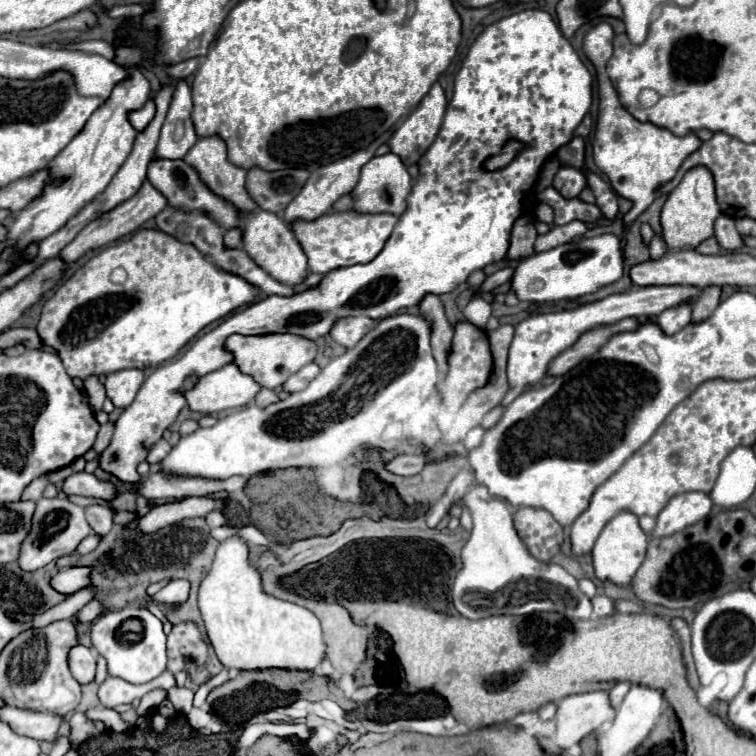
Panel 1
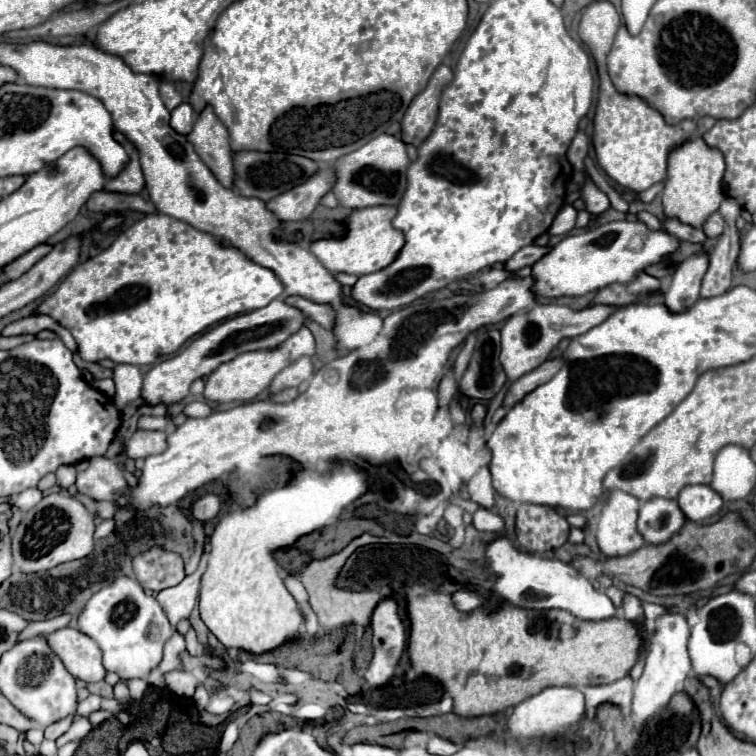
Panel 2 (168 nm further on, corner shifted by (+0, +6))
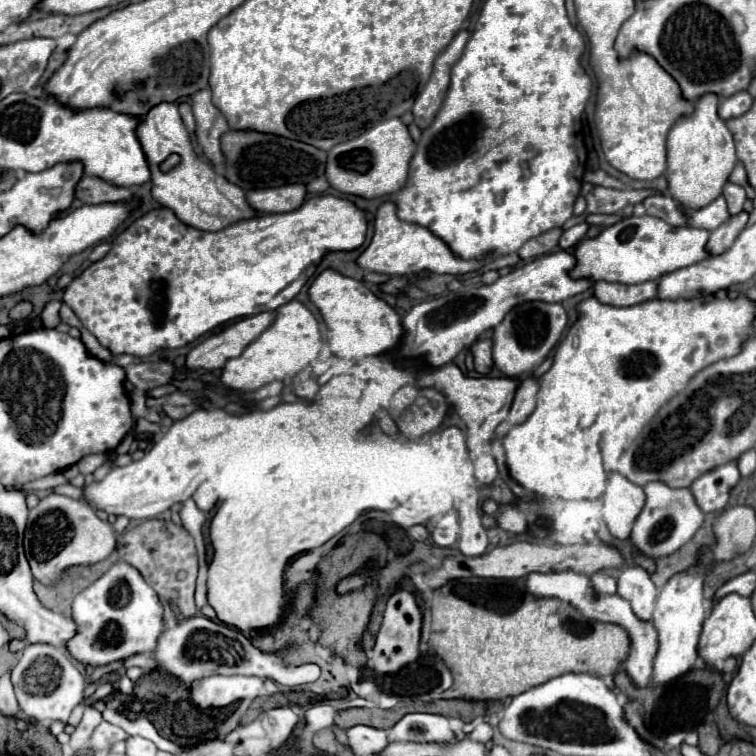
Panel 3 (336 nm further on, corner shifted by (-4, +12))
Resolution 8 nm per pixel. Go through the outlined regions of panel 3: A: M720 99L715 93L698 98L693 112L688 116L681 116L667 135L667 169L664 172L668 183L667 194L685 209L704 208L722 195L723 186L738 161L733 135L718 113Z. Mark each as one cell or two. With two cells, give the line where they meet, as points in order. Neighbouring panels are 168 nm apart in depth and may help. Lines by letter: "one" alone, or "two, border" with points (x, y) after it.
A: one

